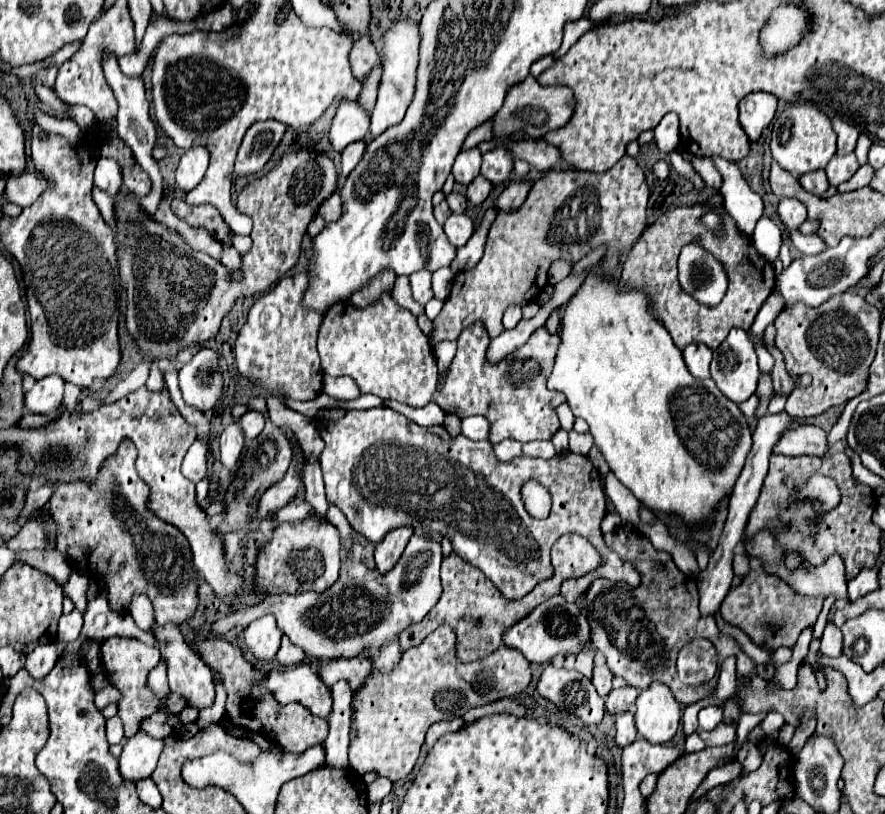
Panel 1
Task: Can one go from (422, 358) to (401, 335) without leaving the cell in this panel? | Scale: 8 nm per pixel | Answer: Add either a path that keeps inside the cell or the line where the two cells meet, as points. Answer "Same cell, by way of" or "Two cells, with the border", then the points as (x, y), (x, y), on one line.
Same cell, by way of (414, 346)

